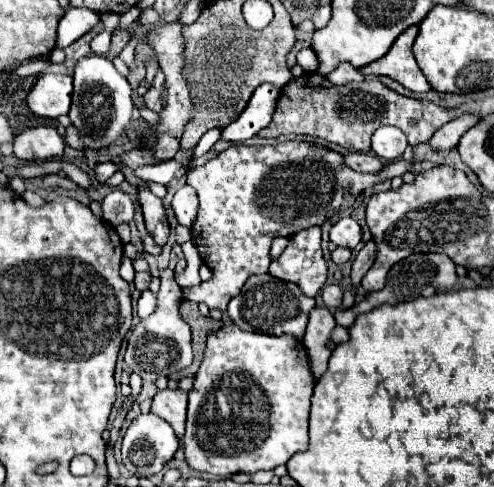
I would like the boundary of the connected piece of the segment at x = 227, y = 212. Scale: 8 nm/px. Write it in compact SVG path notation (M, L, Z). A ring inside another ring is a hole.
M281 142L273 146L237 144L227 148L225 152L219 152L207 164L195 166L187 174L187 184L193 186L199 196L197 224L193 222L191 226L191 238L199 250L201 260L211 268L213 278L199 286L183 288L183 298L193 302L205 302L209 308L225 312L229 300L241 292L249 276L267 272L271 264L269 248L275 236L293 236L295 232L301 232L305 228L321 226L333 214L351 208L363 190L389 178L391 174L387 170L379 174L353 172L343 164L343 156L339 152L309 142Z

